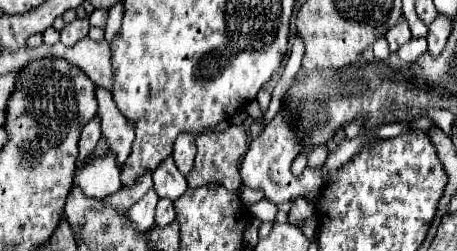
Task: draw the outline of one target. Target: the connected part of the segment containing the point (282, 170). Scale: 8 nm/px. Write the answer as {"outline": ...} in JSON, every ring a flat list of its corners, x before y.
{"outline":[[282,111,266,125,264,133,250,143,250,147,242,159,242,165,240,165,242,183,252,189,264,191,264,197,272,203,286,203,294,197,300,197,300,195,304,197,310,191,321,188,323,184,321,170,312,170,307,166,303,173,303,179,292,177,290,165,298,153,300,153,300,145,290,129,290,113]]}

